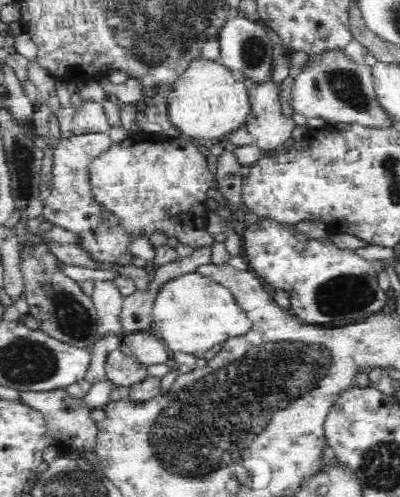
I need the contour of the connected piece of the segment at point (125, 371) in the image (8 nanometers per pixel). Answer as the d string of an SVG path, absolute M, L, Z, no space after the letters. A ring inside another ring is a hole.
M120 350L110 353L106 363L107 379L124 391L149 378L148 366L140 364L133 356L126 357Z

